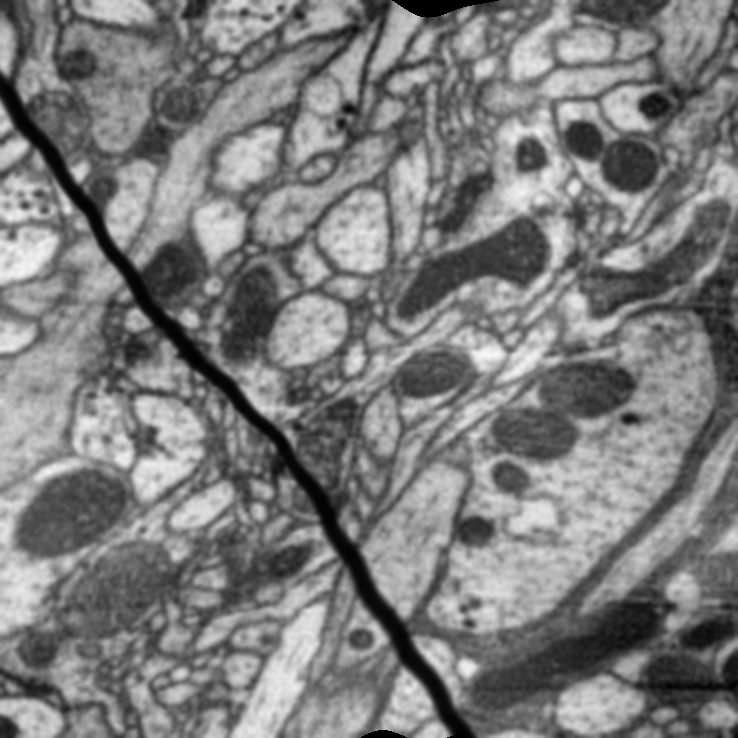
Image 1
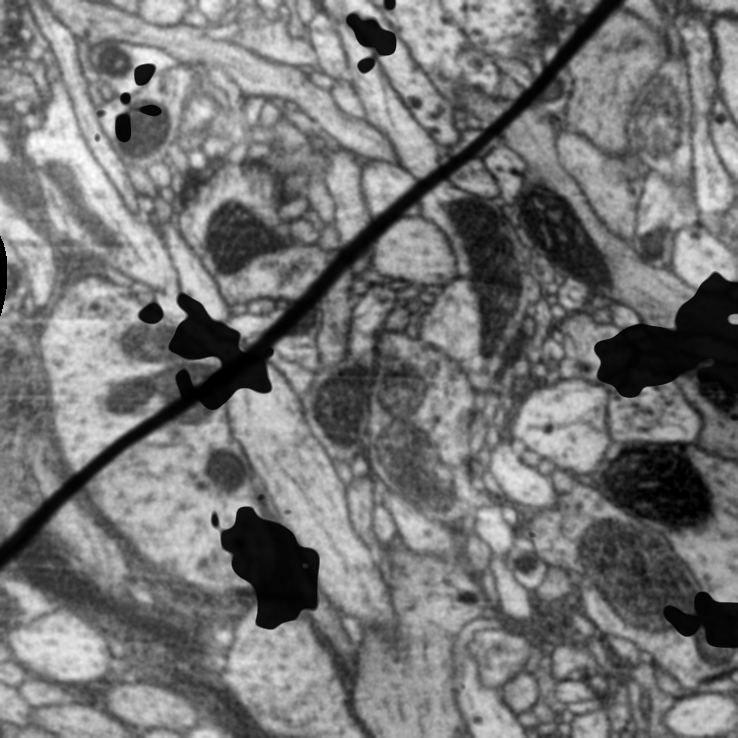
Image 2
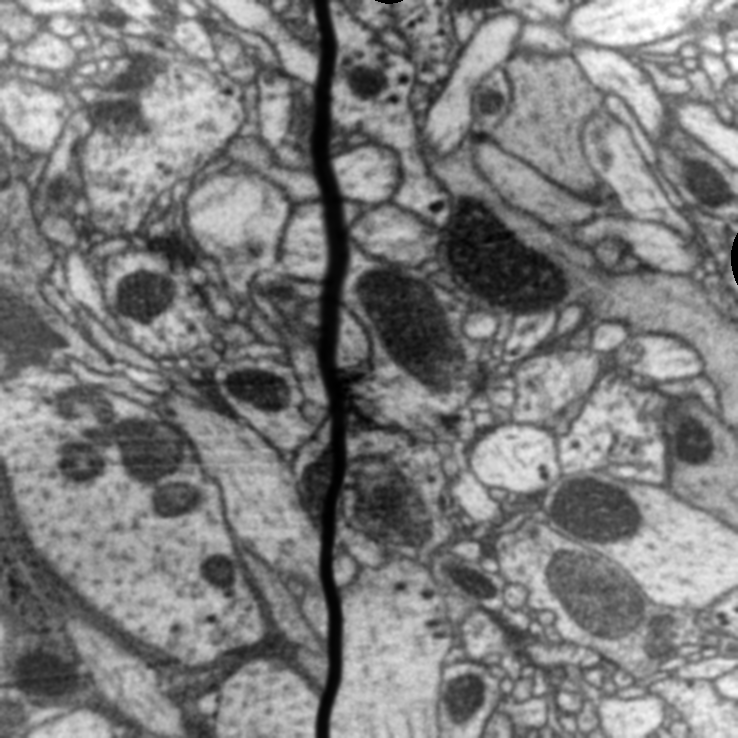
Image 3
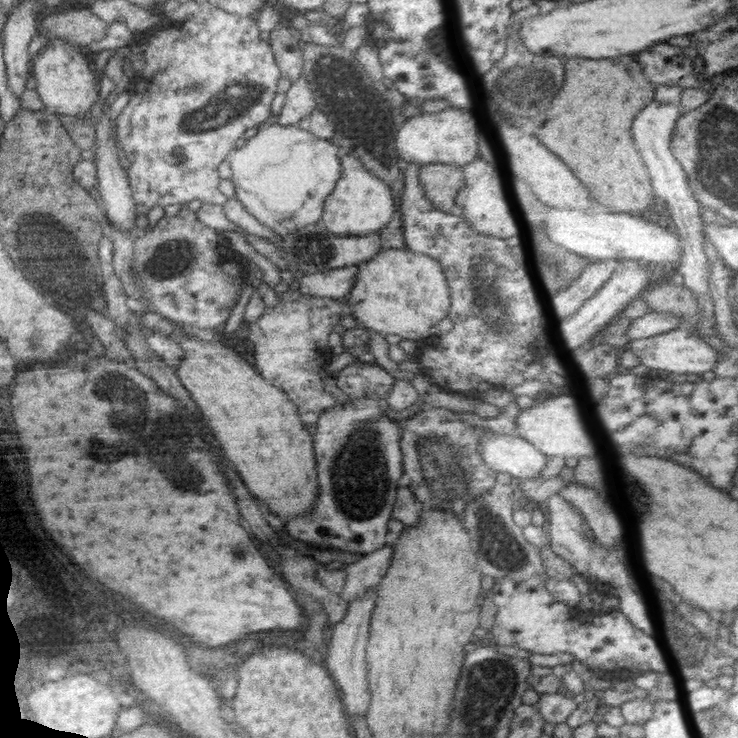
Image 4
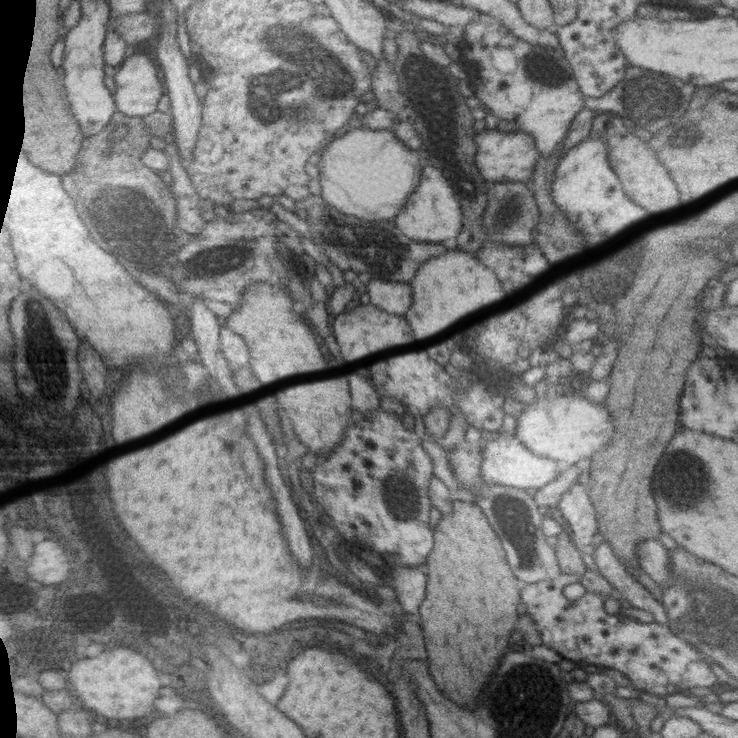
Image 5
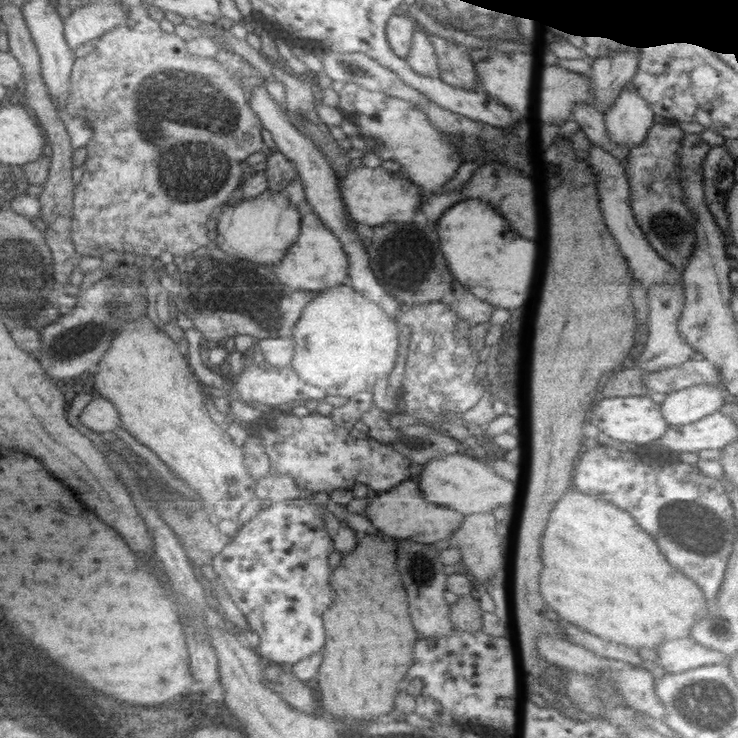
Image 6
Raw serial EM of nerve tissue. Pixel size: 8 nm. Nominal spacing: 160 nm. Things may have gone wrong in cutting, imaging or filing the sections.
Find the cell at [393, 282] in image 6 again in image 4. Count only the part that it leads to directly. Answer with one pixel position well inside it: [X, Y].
[443, 183]

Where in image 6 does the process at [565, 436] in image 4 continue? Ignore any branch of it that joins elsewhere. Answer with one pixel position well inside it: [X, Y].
[461, 483]

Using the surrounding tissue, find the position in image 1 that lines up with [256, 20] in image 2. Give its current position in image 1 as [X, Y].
[502, 48]

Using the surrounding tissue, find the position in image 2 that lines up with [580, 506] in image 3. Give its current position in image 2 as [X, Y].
[620, 468]

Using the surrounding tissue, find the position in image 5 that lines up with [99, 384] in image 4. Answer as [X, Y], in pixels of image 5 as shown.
[185, 373]

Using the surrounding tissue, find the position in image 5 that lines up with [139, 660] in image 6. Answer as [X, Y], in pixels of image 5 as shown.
[239, 585]

